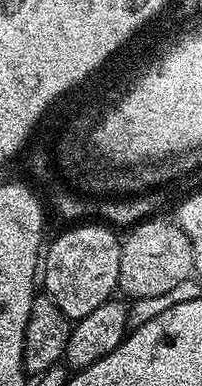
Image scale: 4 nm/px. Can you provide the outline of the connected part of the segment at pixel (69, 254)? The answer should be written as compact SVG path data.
M80 224L69 225L69 230L62 231L52 243L49 241L42 258L43 293L51 298L52 303L69 320L90 316L94 308L109 301L115 295L112 293L117 293L120 285L122 242L119 237L116 239L117 231L104 224L101 224L102 226L76 225Z

